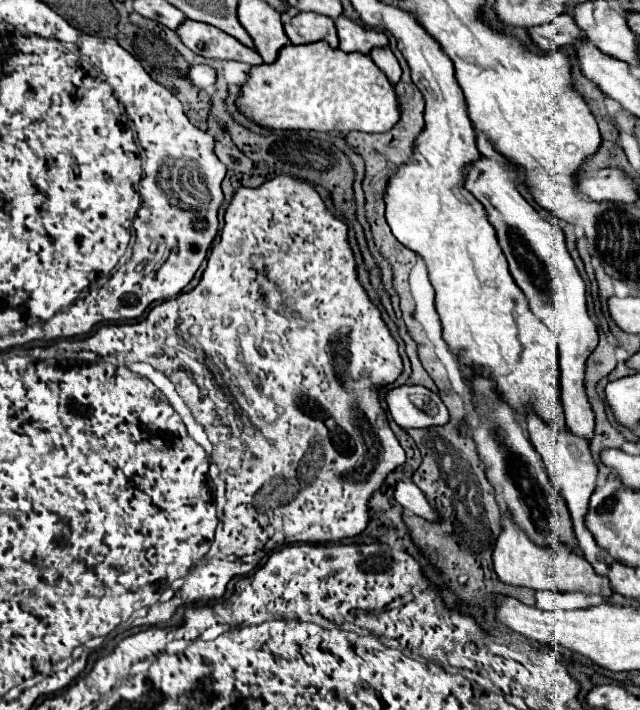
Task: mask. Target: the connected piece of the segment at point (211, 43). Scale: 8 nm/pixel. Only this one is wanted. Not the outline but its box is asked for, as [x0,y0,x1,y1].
[177,20,263,66]

